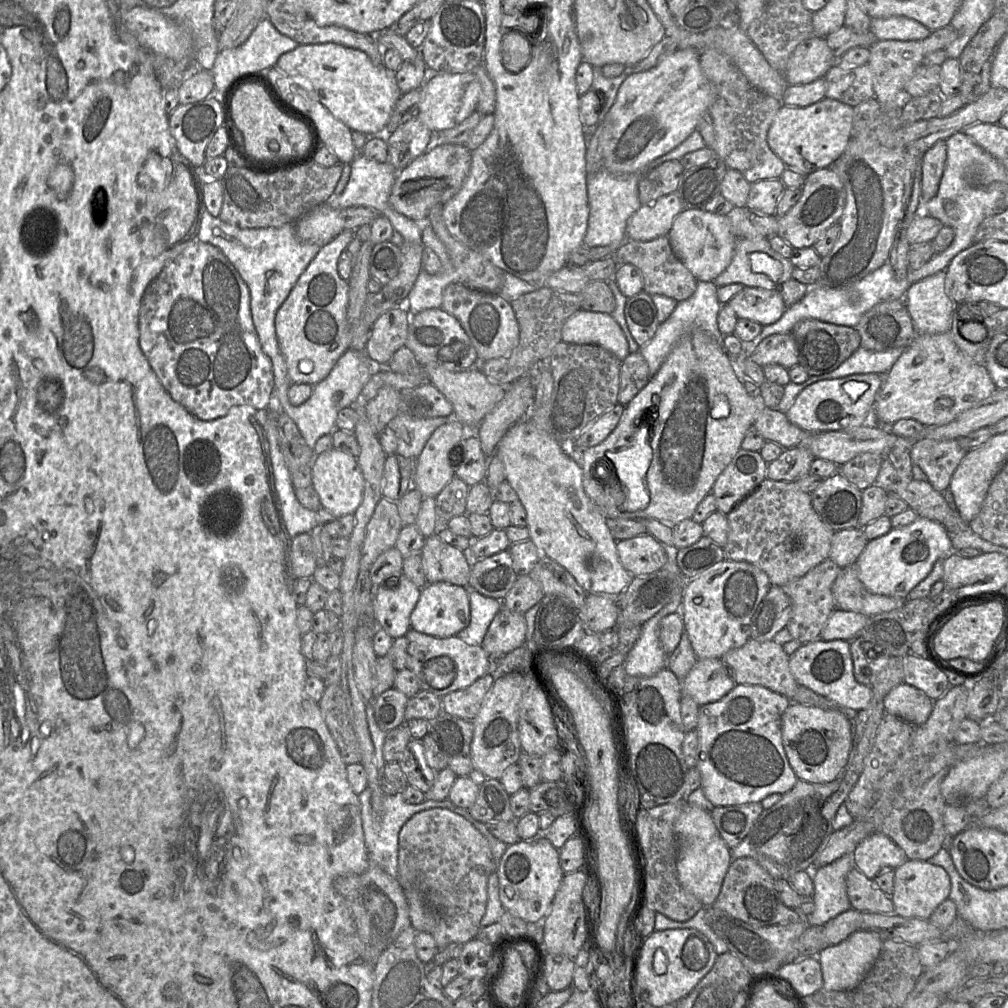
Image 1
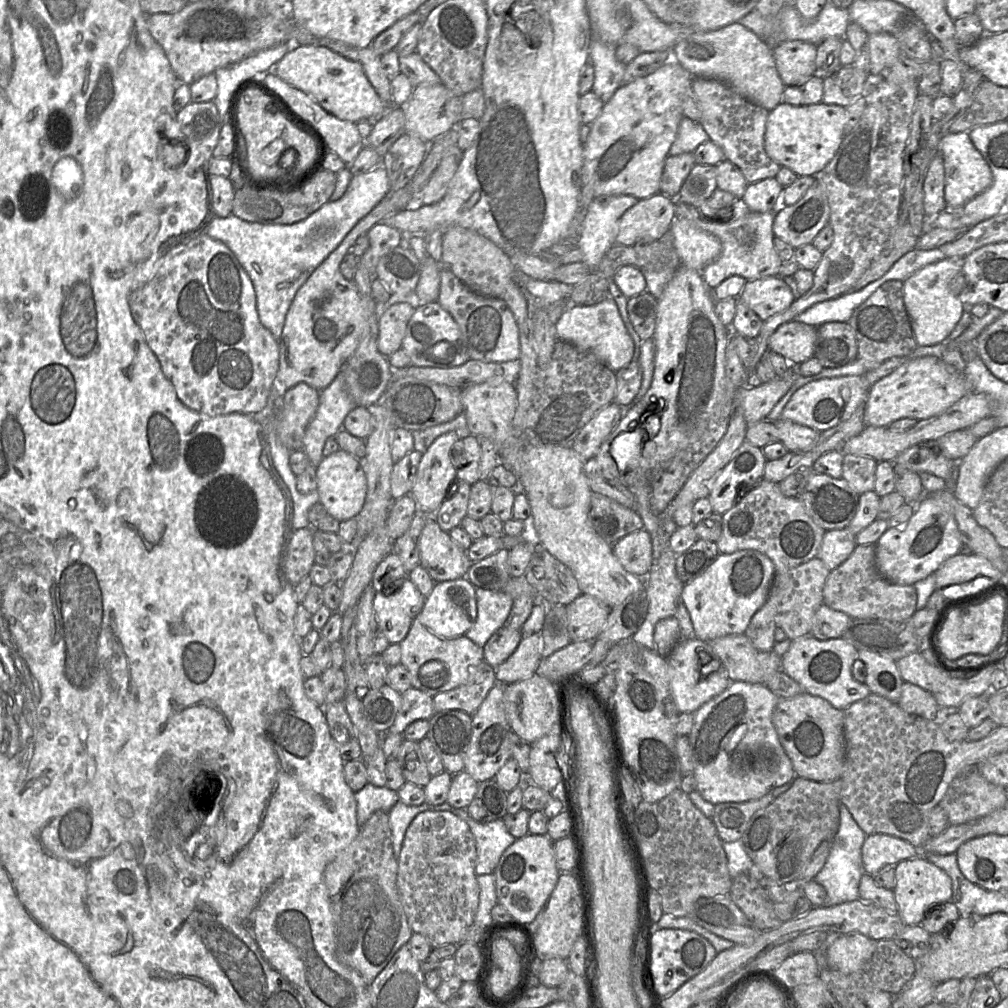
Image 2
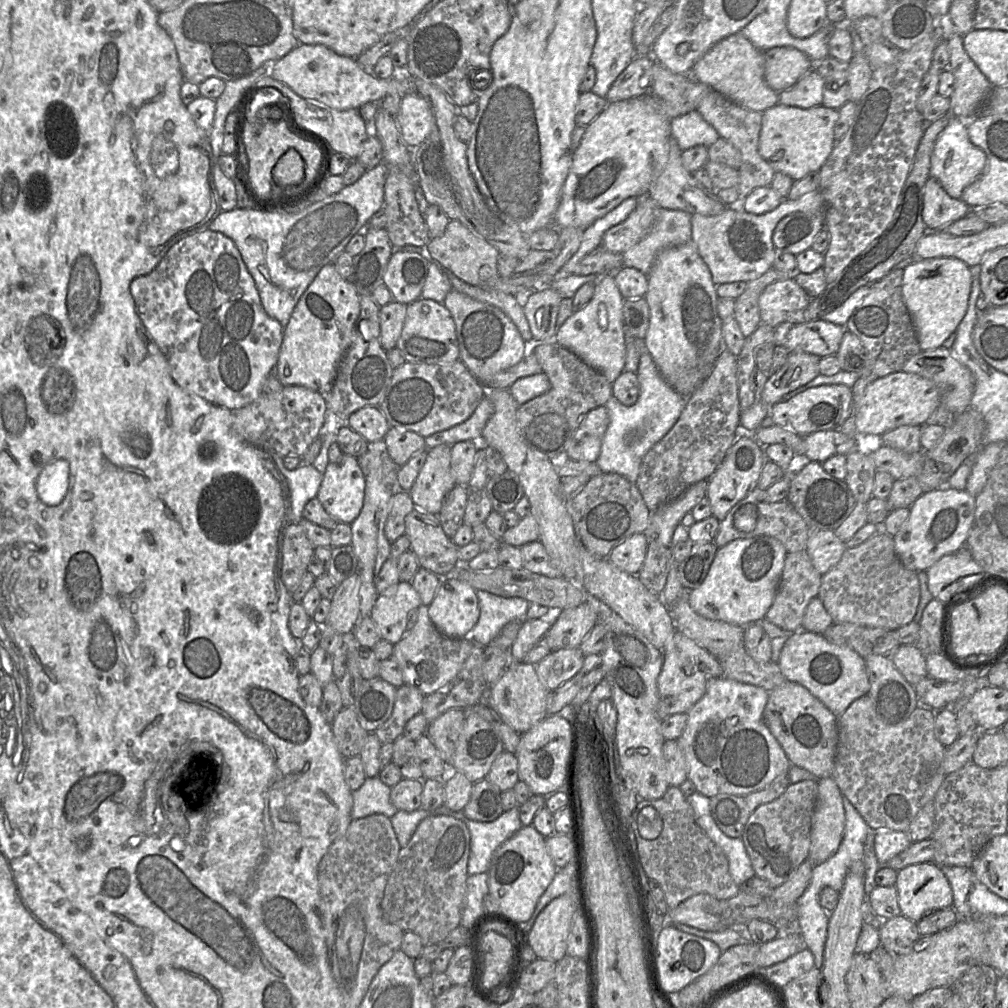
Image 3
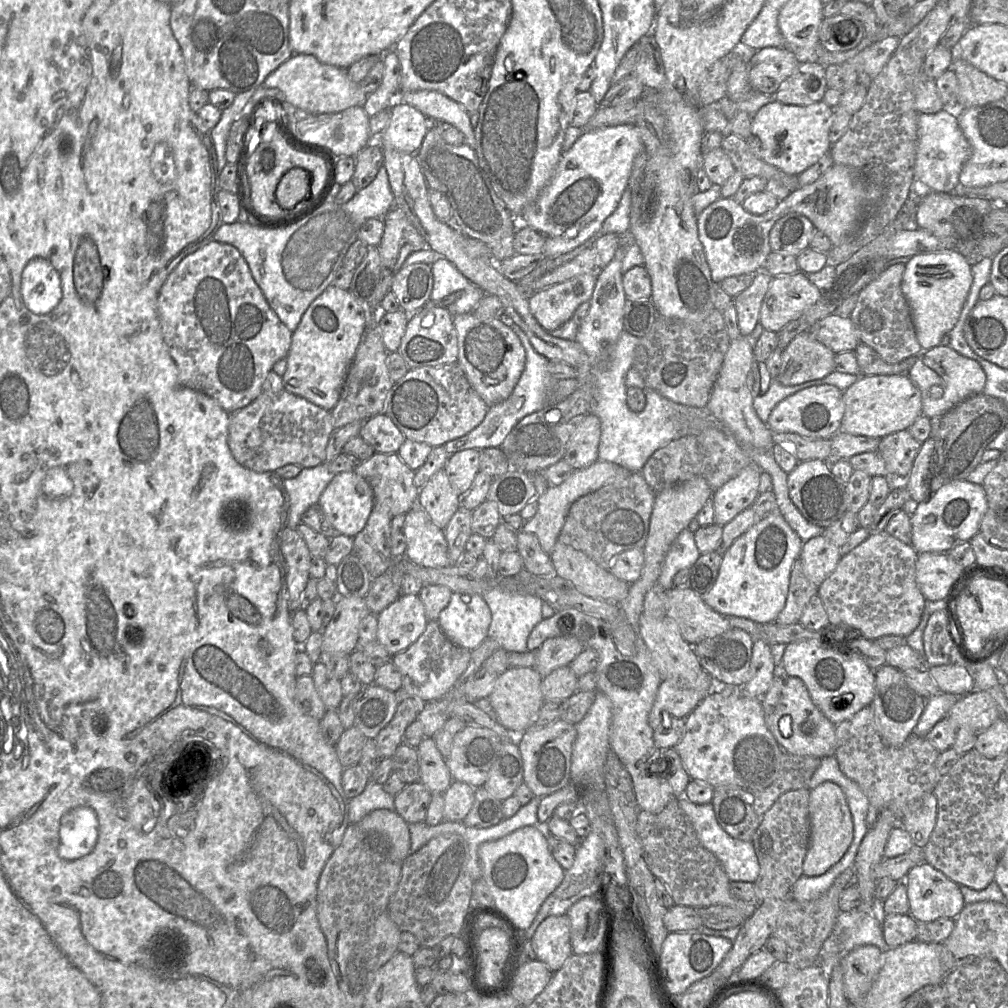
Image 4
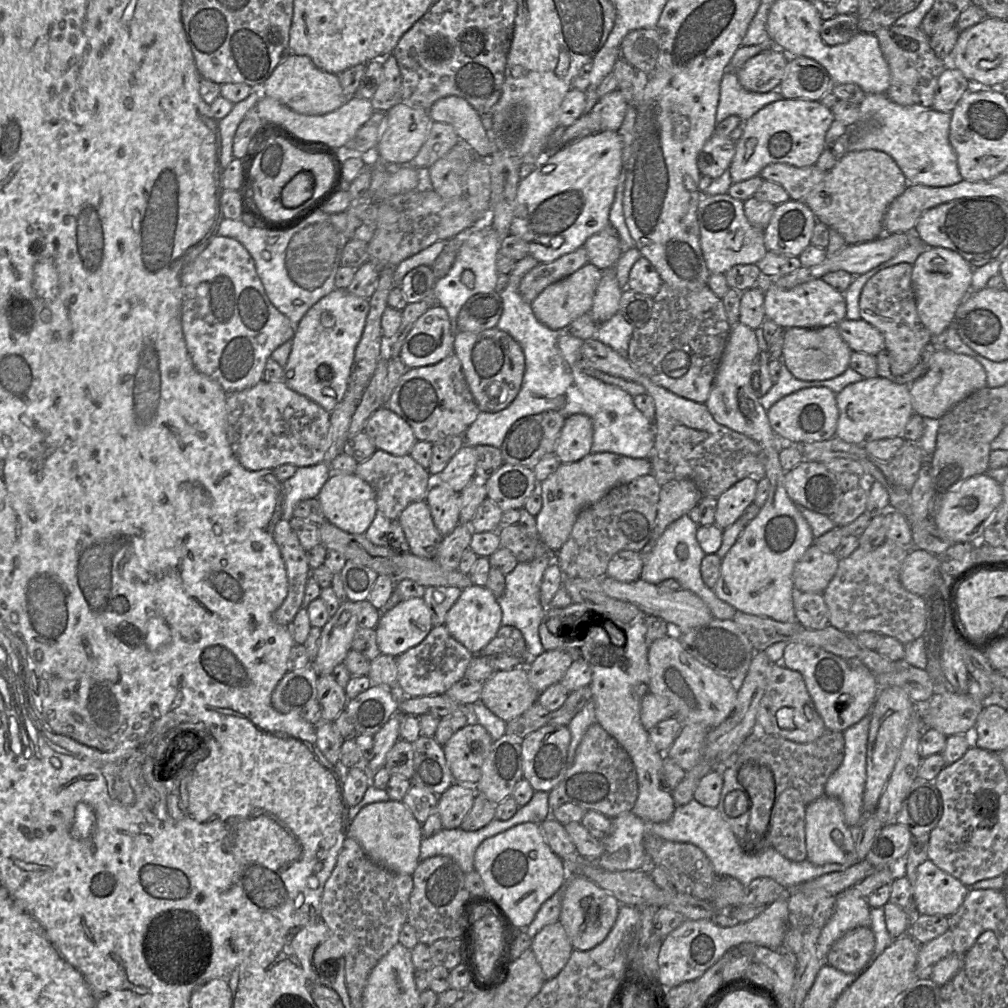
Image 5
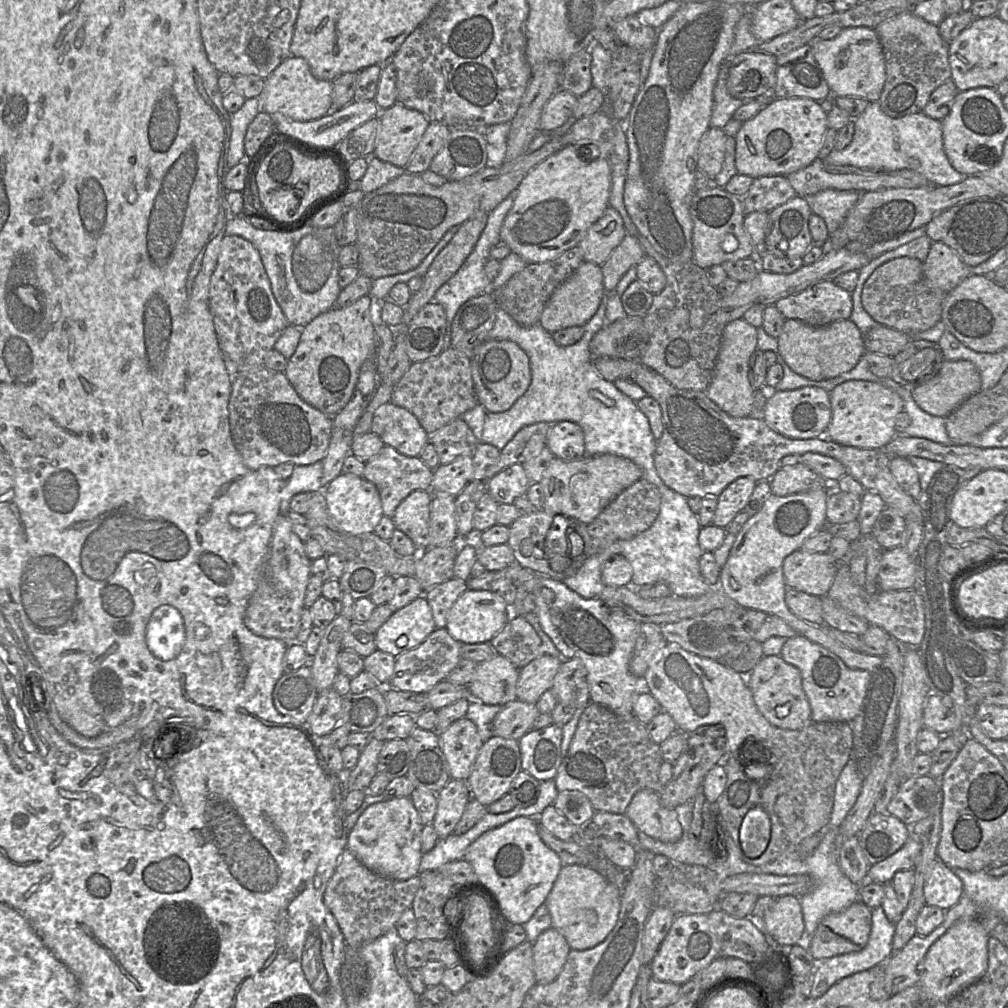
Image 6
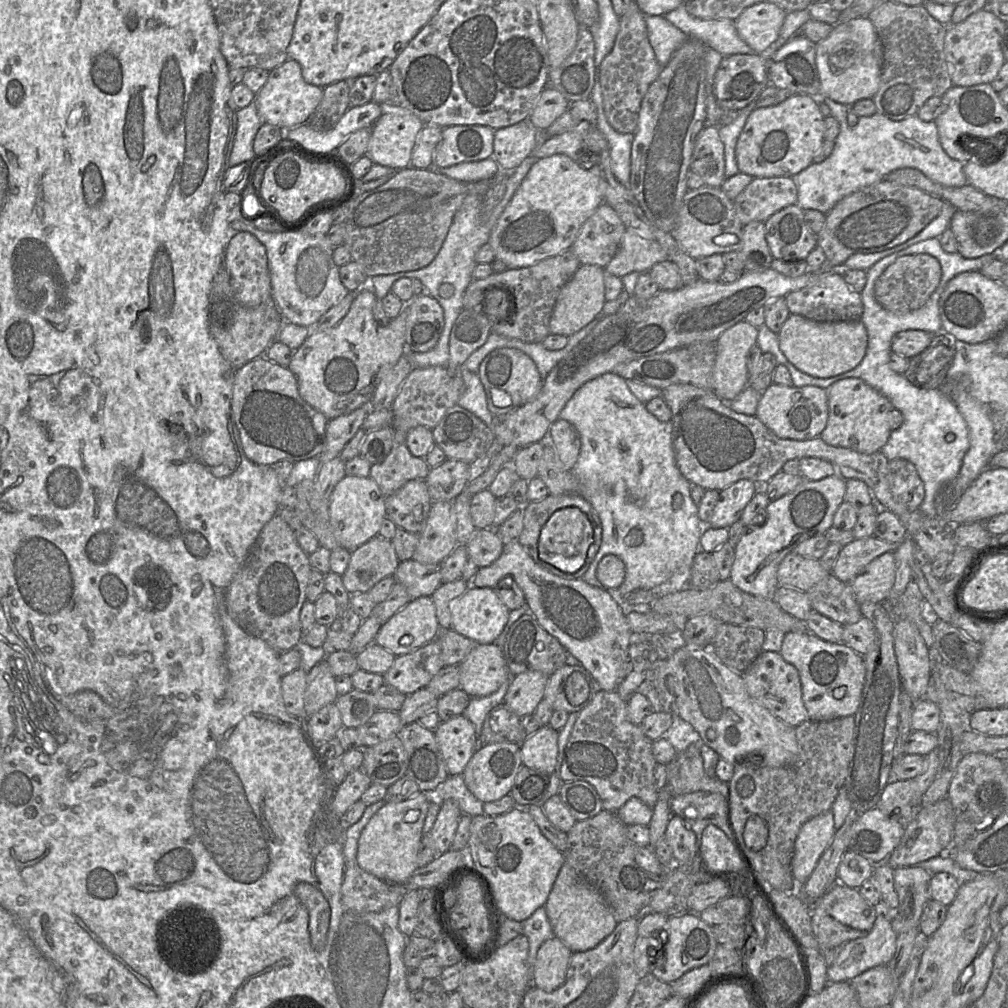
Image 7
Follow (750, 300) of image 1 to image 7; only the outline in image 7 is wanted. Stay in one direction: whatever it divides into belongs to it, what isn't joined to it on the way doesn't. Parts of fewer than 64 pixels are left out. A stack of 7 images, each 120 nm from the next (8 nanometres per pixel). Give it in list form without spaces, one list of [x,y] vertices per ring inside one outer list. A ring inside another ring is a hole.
[[[845,267],[834,269],[821,271],[822,274],[815,282],[787,294],[785,300],[790,313],[817,322],[860,321],[864,311],[861,294],[855,292],[844,280]]]

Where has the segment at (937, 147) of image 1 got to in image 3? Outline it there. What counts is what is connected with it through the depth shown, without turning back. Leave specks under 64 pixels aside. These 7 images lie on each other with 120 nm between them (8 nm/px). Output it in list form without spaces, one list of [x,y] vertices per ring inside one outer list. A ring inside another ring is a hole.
[[[929,177],[924,189],[923,220],[928,231],[943,230],[948,224],[971,213],[962,200],[951,198],[940,182]]]

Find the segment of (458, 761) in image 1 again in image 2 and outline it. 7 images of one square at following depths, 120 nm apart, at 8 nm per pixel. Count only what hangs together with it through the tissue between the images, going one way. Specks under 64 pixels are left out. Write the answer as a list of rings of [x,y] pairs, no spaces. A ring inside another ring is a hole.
[[[445,710],[429,719],[426,738],[434,745],[444,771],[451,775],[464,771],[465,751],[472,729],[471,716],[460,710]]]

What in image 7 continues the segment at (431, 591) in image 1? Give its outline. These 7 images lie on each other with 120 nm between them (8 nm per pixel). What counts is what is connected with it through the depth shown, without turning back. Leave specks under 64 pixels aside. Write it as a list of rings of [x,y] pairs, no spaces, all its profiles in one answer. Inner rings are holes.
[[[471,585],[450,604],[450,612],[451,628],[477,644],[496,643],[510,613],[493,588]]]

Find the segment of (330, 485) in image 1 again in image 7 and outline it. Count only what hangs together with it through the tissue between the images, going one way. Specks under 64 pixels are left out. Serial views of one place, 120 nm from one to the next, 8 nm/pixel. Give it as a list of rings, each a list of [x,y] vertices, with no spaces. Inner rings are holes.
[[[346,475],[334,488],[329,499],[329,517],[340,547],[354,551],[378,535],[386,517],[386,501],[377,483],[370,477]]]

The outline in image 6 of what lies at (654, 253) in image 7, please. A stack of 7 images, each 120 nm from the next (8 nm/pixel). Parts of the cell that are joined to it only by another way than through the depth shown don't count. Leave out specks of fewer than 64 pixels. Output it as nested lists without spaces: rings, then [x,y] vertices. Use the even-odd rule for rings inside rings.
[[[625,234],[602,268],[604,289],[614,291],[622,276],[632,265],[637,265],[645,256],[645,251],[635,236]]]

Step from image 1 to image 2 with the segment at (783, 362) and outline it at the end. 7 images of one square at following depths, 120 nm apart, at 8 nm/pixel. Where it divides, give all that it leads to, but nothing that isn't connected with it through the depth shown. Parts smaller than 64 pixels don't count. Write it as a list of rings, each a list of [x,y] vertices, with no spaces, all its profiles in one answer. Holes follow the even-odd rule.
[[[790,321],[780,325],[770,336],[768,350],[797,366],[813,357],[816,340],[817,327]]]

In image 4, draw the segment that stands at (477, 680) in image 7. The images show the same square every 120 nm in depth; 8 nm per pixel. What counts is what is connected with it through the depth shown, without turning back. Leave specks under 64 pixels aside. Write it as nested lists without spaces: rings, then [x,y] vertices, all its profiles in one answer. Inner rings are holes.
[[[509,667],[497,677],[494,689],[488,697],[496,719],[514,736],[531,728],[545,703],[542,694],[541,675],[535,668]]]

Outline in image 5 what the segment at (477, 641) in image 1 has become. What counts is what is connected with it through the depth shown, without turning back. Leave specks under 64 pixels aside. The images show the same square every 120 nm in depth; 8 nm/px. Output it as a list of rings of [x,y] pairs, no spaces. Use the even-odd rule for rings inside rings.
[[[539,557],[527,563],[518,563],[514,570],[505,576],[505,591],[497,598],[502,611],[501,625],[513,626],[521,631],[526,642],[526,658],[536,658],[545,651],[539,636],[539,626],[547,608],[543,607],[540,602],[540,587],[544,572],[553,562],[553,557]]]

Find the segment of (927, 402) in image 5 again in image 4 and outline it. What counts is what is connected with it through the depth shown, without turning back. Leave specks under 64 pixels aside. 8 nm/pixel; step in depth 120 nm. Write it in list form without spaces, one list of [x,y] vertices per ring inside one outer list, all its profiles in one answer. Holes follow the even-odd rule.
[[[938,345],[917,356],[908,376],[920,391],[924,416],[942,417],[966,398],[983,391],[986,375],[980,364],[960,355],[949,346]]]

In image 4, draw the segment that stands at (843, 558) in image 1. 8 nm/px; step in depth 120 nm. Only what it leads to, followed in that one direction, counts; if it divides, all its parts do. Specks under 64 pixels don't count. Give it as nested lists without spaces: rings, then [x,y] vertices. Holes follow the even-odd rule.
[[[823,535],[804,541],[799,555],[806,578],[817,587],[835,570],[841,557],[839,547]]]

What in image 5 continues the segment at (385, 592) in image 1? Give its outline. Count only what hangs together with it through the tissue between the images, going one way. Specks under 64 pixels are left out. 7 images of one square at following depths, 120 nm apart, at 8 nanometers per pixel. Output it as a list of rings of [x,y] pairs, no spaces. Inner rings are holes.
[[[423,598],[402,600],[380,615],[376,626],[379,650],[396,658],[420,644],[432,628],[431,613]]]

